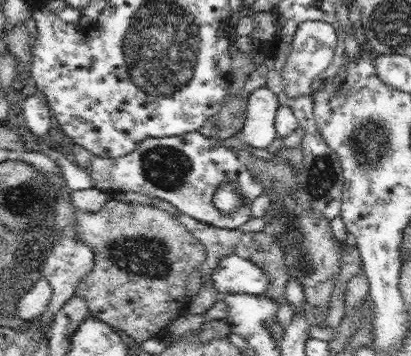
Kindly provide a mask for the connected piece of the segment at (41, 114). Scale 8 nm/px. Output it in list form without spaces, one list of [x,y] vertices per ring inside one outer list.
[[[38,87],[36,89],[35,94],[24,99],[20,113],[24,116],[26,126],[39,138],[51,131],[54,120],[45,94]]]

